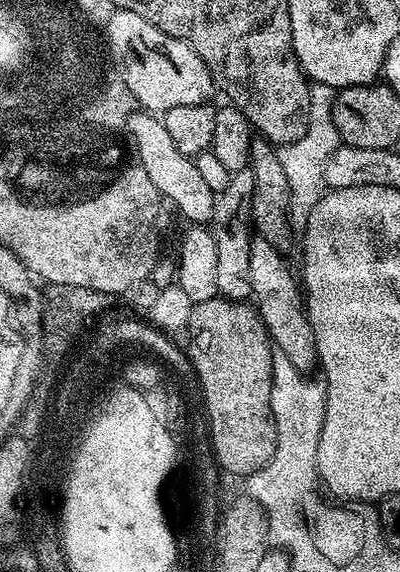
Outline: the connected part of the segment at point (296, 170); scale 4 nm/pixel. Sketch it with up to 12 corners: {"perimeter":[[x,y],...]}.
{"perimeter":[[312,84],[306,134],[278,148],[302,226],[326,191],[324,167],[342,144],[334,90]]}

